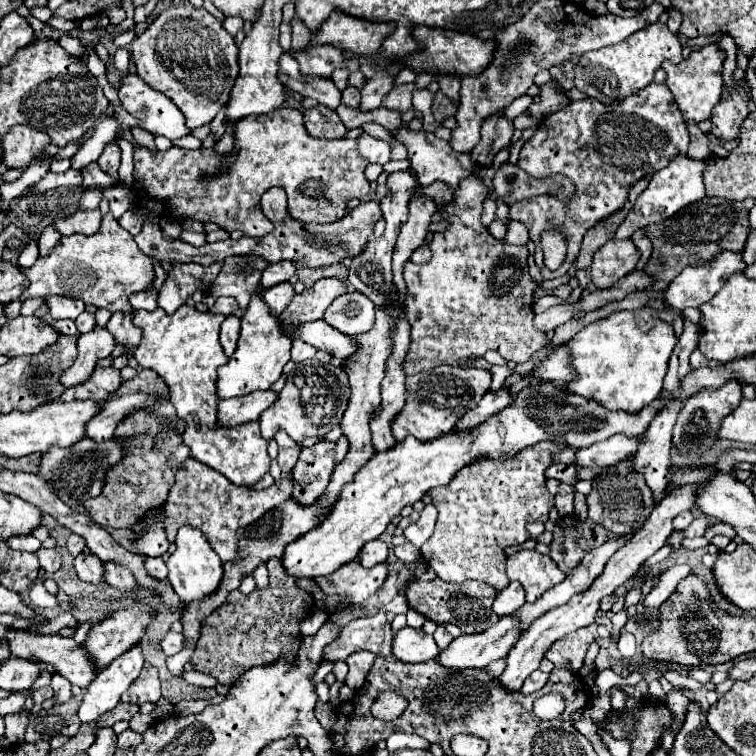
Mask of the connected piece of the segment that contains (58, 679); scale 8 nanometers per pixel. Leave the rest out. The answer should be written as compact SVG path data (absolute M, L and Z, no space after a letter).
M52 672L52 680L50 680L50 686L54 690L54 698L56 698L56 704L64 704L66 700L72 698L72 684L64 678L64 676L58 676L58 672Z

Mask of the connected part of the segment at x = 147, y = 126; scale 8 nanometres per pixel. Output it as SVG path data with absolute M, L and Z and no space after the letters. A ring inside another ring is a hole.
M124 76L118 96L126 112L130 112L134 118L144 118L144 130L148 130L152 136L176 140L190 134L178 106L174 106L170 98L162 96L160 92L154 92L154 88L150 88L140 76Z

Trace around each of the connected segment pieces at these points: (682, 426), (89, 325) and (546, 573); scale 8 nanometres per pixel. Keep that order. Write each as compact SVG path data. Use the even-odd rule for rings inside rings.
M734 380L726 384L726 388L720 388L718 392L698 392L698 396L692 396L678 414L674 434L672 434L674 448L680 454L694 454L694 456L700 456L706 450L710 450L712 444L718 440L722 420L740 406L742 398L744 398L742 388L740 384L734 384Z
M82 312L80 318L76 318L76 324L78 324L78 328L80 328L80 334L90 332L90 330L96 326L96 322L94 322L94 314L90 314L90 312Z
M518 550L508 556L506 574L510 580L518 580L526 590L526 600L538 600L546 590L564 580L564 572L554 564L550 556L536 550Z

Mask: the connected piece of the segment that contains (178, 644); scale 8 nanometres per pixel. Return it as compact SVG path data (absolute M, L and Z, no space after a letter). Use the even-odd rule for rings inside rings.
M168 632L166 636L164 636L164 640L162 640L162 652L166 654L166 656L170 656L170 654L176 654L176 652L180 652L182 650L182 644L184 644L184 640L182 640L182 634L176 634L176 632Z

